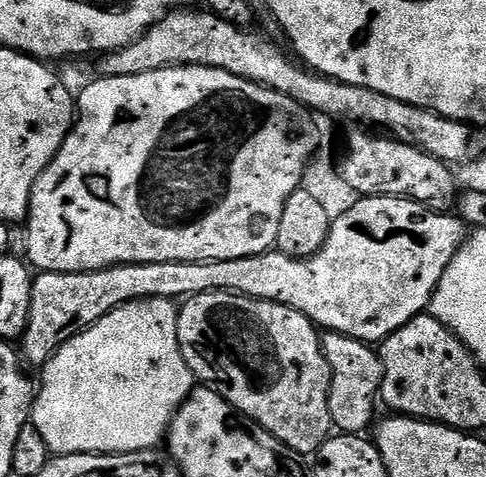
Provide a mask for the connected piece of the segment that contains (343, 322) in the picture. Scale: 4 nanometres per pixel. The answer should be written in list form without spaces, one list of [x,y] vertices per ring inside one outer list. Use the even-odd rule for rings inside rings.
[[[362,196],[357,201],[355,206],[348,207],[339,218],[337,215],[331,221],[328,240],[312,258],[290,258],[287,254],[267,252],[215,262],[141,262],[107,266],[104,270],[89,270],[83,274],[39,273],[32,288],[30,319],[20,339],[21,357],[35,368],[45,366],[69,338],[83,334],[92,324],[129,302],[143,302],[146,298],[185,300],[217,290],[287,306],[308,316],[315,326],[326,332],[346,334],[367,344],[381,343],[383,338],[396,332],[396,328],[408,324],[408,320],[429,307],[430,298],[448,264],[452,264],[456,252],[468,237],[468,227],[453,213],[431,210],[407,198]]]

